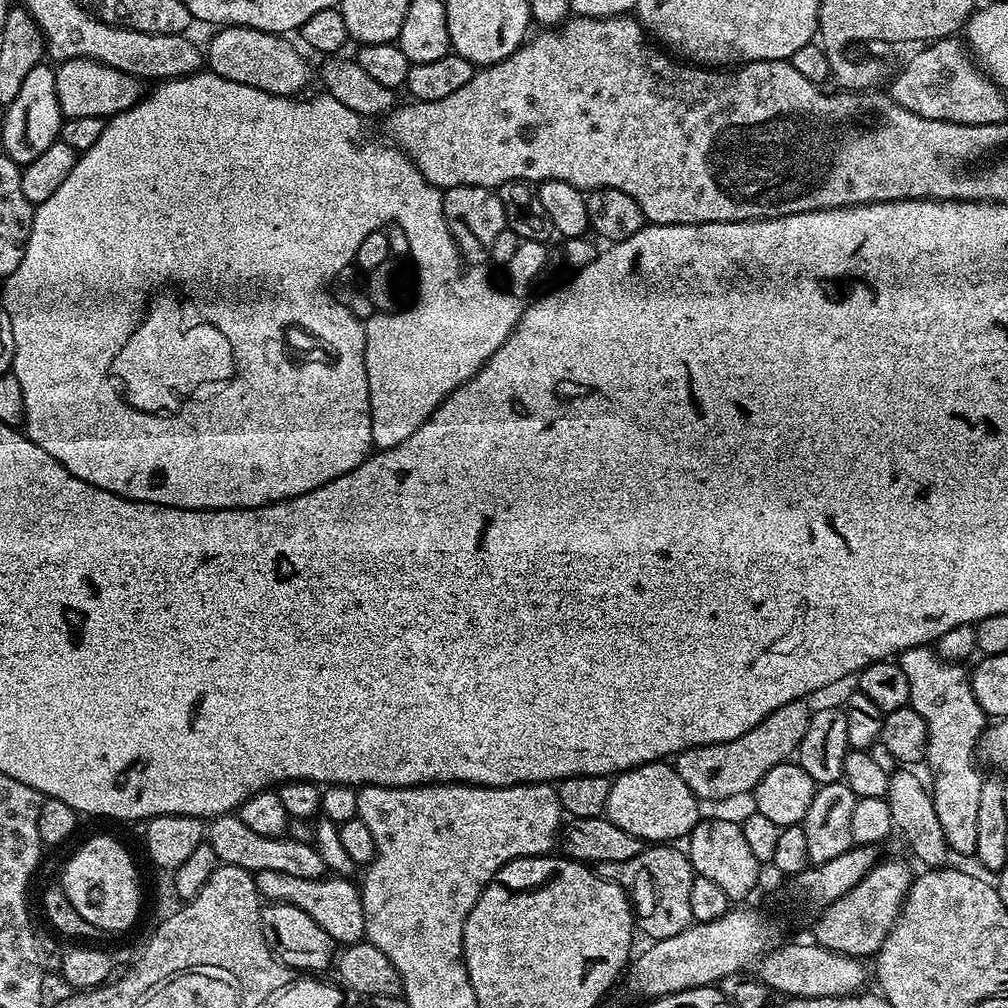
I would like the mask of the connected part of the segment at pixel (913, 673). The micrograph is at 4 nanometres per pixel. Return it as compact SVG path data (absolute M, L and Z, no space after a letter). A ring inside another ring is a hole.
M932 646L906 650L900 653L898 662L906 673L906 678L910 678L908 703L915 712L922 714L922 718L926 722L928 745L924 760L926 765L928 764L929 770L932 771L930 791L934 810L937 811L938 820L942 824L945 840L953 853L957 852L960 856L971 857L975 853L978 842L978 802L985 782L985 777L980 776L976 764L978 765L978 741L984 734L986 717L982 706L978 706L978 698L974 698L969 669L967 667L964 669L963 663L952 663L949 660L944 660L937 649Z

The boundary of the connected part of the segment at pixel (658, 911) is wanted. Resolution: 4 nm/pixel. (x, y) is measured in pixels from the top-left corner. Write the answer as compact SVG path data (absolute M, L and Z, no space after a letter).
M648 846L642 854L630 858L630 862L602 862L595 865L594 870L604 880L609 880L620 885L628 894L632 902L635 919L644 927L649 941L661 940L662 938L674 938L674 934L682 934L693 924L690 914L690 888L692 886L693 870L688 860L687 851L676 849L676 846Z

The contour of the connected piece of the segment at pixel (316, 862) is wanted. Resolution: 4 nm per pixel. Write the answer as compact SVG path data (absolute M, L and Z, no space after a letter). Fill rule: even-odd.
M236 814L215 817L207 825L206 843L212 847L220 864L238 866L253 874L262 870L278 870L278 874L294 874L294 878L321 878L326 872L324 863L322 862L322 854L318 854L315 843L298 842L284 836L254 834L254 830L250 830L250 826L246 826L246 822L242 822L239 815Z

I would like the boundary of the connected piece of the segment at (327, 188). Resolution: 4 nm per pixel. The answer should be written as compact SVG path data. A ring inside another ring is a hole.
M201 70L193 76L183 76L177 80L166 80L155 85L152 96L145 95L136 101L127 112L119 112L117 116L111 117L105 123L102 134L98 137L98 142L90 146L90 150L79 153L76 158L74 170L70 170L70 175L46 198L46 202L35 205L32 214L32 229L30 230L30 242L26 246L26 254L22 262L18 265L18 270L10 274L3 281L4 284L4 304L2 310L10 318L10 326L14 330L14 358L12 359L11 375L18 378L18 386L22 386L22 402L24 403L24 423L23 431L50 458L54 458L70 474L82 478L82 482L90 482L90 486L98 486L102 490L110 490L114 494L124 496L128 500L141 500L147 504L161 504L171 508L189 508L190 510L222 510L223 508L261 508L267 504L277 504L280 500L289 500L295 496L306 494L310 490L318 490L318 486L326 486L334 478L354 470L363 460L367 460L373 451L376 443L377 449L393 448L398 446L398 442L406 442L422 422L426 422L434 414L434 410L444 399L458 386L462 386L484 363L500 349L510 338L510 334L515 330L516 324L520 320L522 311L521 297L511 290L499 288L492 284L492 280L483 272L483 267L469 266L464 257L460 255L458 246L452 237L450 226L444 223L444 192L435 188L425 176L416 169L414 161L408 157L407 152L401 152L399 148L383 139L375 140L370 133L364 129L365 117L359 116L354 110L342 106L338 98L321 94L313 100L300 100L304 98L293 98L290 96L275 96L266 94L254 86L242 86L238 82L230 82L226 78L216 76L210 70ZM397 224L402 230L406 230L406 238L410 242L410 260L416 263L416 301L407 308L401 307L395 312L377 312L366 321L360 321L357 316L350 314L346 306L340 303L335 295L328 293L328 287L332 284L332 279L343 270L347 264L351 265L358 254L358 246L362 246L362 241L370 238L370 234L379 232L389 226ZM424 227L436 228L432 233L424 232ZM292 320L300 328L309 328L320 340L325 340L330 344L334 353L333 364L328 365L324 360L308 360L305 364L295 364L288 357L288 348L284 345L284 331L291 326ZM356 350L360 350L363 356L354 356Z

